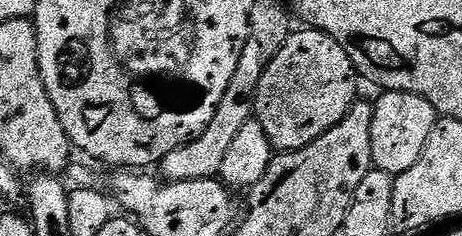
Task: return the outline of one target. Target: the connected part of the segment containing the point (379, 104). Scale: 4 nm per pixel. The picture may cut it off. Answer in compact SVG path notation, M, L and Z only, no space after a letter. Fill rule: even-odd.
M387 90L379 95L382 96L373 100L372 161L377 170L397 177L420 161L420 153L424 153L424 145L428 145L428 137L432 137L432 129L438 124L440 116L423 95Z

